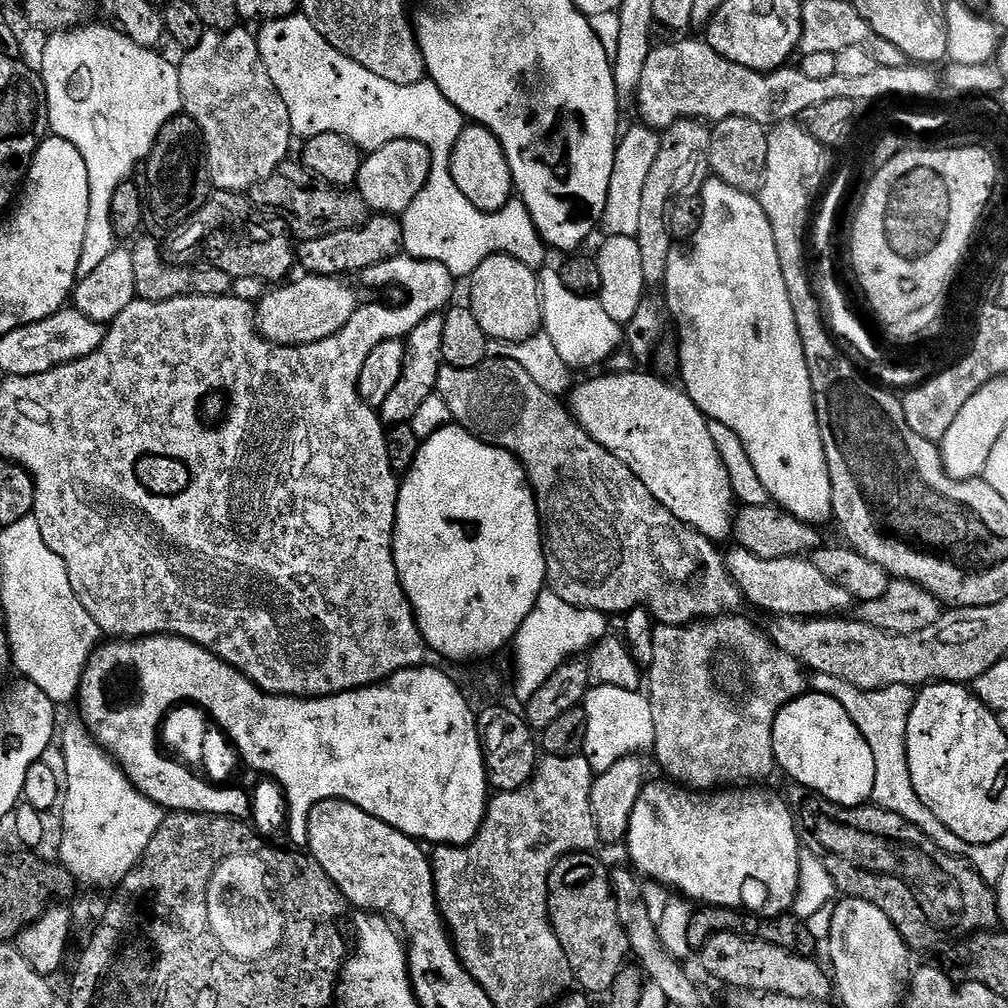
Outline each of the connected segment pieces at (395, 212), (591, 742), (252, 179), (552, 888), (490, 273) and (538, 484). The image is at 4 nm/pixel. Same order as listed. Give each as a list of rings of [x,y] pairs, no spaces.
[[[413,140],[386,142],[386,146],[367,153],[361,159],[360,173],[354,188],[373,213],[399,217],[426,186],[431,169],[430,150],[426,150],[422,142]]]
[[[602,685],[589,691],[583,705],[588,716],[588,729],[583,755],[590,762],[593,773],[599,774],[610,770],[614,762],[624,760],[627,756],[636,756],[653,747],[656,742],[654,734],[654,710],[652,701],[643,691],[616,689],[614,686]]]
[[[237,26],[228,32],[205,31],[202,42],[187,49],[183,53],[184,61],[178,64],[183,111],[192,116],[202,130],[212,183],[219,191],[241,194],[270,178],[276,167],[289,159],[288,147],[294,143],[290,110],[286,110],[286,102],[282,102],[274,82],[270,82],[270,74],[266,74],[260,47],[256,45],[256,36],[244,28],[247,27]]]
[[[571,852],[559,860],[548,879],[548,917],[554,926],[554,934],[558,934],[558,942],[562,942],[562,950],[566,950],[575,983],[580,983],[585,988],[581,989],[588,994],[611,993],[618,974],[625,971],[627,964],[624,963],[630,960],[626,930],[618,918],[618,902],[612,893],[610,868],[598,857],[590,852]]]
[[[490,256],[474,270],[470,283],[470,307],[474,318],[478,318],[478,326],[482,326],[489,341],[518,344],[541,331],[544,307],[540,301],[540,282],[533,268],[523,265],[518,258]]]
[[[489,358],[473,368],[441,367],[436,392],[450,406],[455,423],[520,460],[536,495],[540,530],[544,533],[546,584],[562,602],[605,614],[627,614],[643,606],[660,624],[681,626],[741,611],[740,588],[728,573],[725,553],[720,553],[716,549],[719,547],[702,533],[674,518],[626,465],[582,430],[569,405],[542,390],[518,362]]]

